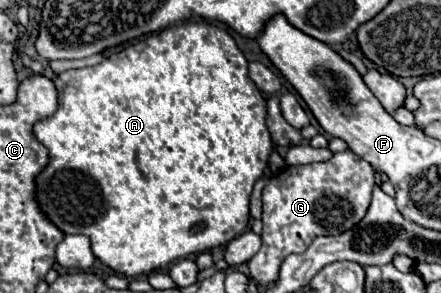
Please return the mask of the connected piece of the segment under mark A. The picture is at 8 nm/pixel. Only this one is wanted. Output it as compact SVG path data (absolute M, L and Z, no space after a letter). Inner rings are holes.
M201 20L201 22L181 22L181 24L173 24L157 34L149 34L145 38L139 38L139 40L133 40L129 42L121 52L115 52L111 54L107 60L103 60L101 64L97 66L87 66L87 68L79 68L79 70L67 70L63 74L59 74L59 80L61 80L61 92L59 92L59 110L49 116L49 118L43 118L39 122L35 122L33 126L33 134L35 138L45 144L45 148L49 150L49 164L35 176L35 200L41 208L41 212L63 232L63 234L85 234L89 240L91 240L91 250L93 254L109 268L113 268L117 274L121 276L141 276L141 274L151 274L155 270L163 270L167 268L169 264L173 264L175 260L181 260L181 258L187 258L189 254L197 254L197 252L205 252L209 248L215 248L215 246L223 246L227 242L231 242L235 236L239 236L247 224L249 224L249 196L251 196L251 190L253 190L253 184L265 174L265 168L267 168L267 160L269 160L269 154L271 154L271 138L269 138L269 130L265 126L265 116L267 116L267 102L265 98L261 96L261 92L257 90L257 86L253 84L253 80L249 78L247 74L247 60L245 56L241 54L241 50L237 48L235 40L225 32L225 30L219 30L215 26L211 26L209 22Z

